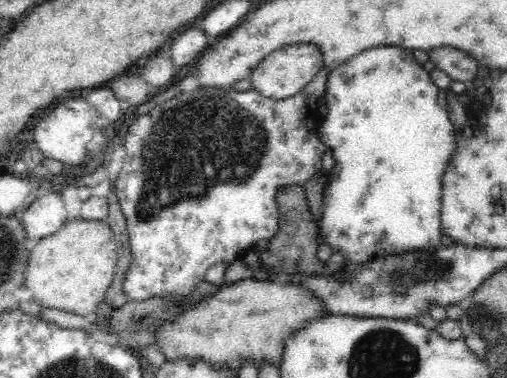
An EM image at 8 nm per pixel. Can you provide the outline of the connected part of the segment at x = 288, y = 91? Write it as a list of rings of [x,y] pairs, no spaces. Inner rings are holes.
[[[315,44],[289,45],[272,52],[267,56],[259,68],[252,72],[252,88],[263,96],[275,101],[295,96],[304,86],[315,79],[315,76],[323,70],[324,59],[322,52]]]

